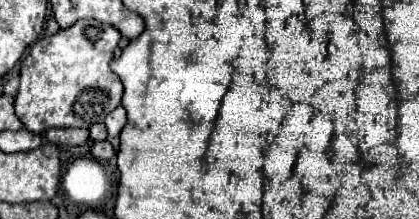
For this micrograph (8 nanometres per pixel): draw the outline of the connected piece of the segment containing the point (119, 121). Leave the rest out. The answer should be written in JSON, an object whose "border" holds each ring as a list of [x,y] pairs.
{"border":[[[118,106],[116,110],[112,110],[108,116],[106,116],[106,130],[108,130],[108,136],[118,136],[120,130],[124,128],[126,124],[126,110],[122,106]]]}

